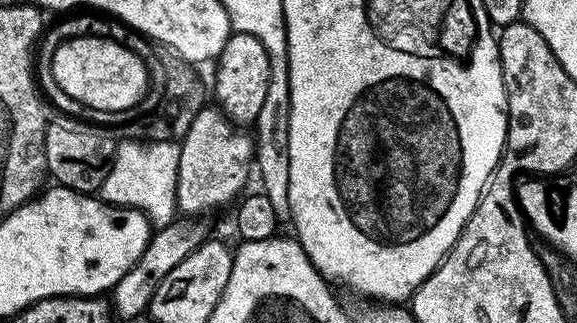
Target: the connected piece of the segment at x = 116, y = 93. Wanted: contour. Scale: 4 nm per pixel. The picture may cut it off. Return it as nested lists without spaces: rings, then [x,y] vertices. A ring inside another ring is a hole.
[[[76,36],[58,45],[52,56],[52,80],[70,99],[96,112],[124,112],[149,95],[149,69],[145,57],[131,52],[119,39],[105,36]]]

